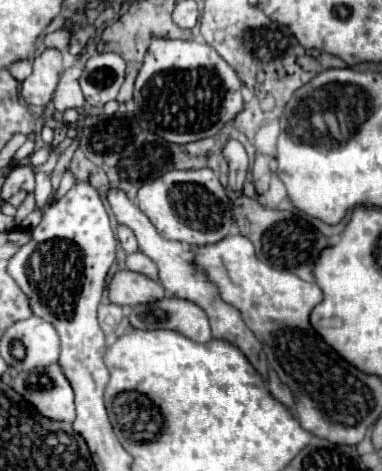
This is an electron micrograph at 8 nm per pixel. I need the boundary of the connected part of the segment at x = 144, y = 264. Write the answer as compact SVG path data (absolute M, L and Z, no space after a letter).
M136 251L136 253L130 253L126 255L126 267L130 271L136 271L136 273L142 273L142 275L148 275L150 279L158 279L158 269L156 269L156 263L144 255L142 251Z

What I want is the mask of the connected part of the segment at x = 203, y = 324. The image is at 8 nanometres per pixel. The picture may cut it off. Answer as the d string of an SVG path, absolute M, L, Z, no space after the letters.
M166 297L154 303L136 305L132 307L128 321L134 329L172 329L198 343L212 339L210 323L204 311L194 303L178 297Z

